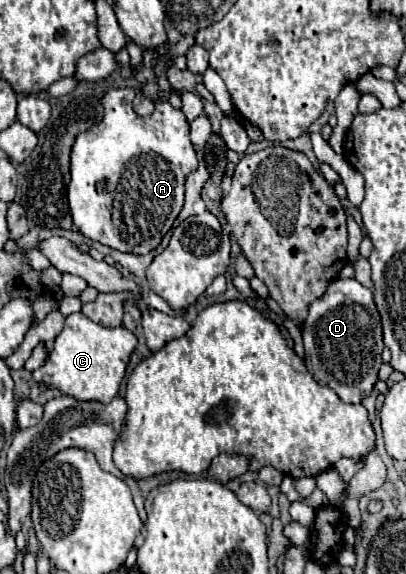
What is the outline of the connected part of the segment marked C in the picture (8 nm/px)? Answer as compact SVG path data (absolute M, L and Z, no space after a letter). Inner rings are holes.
M82 312L70 314L64 330L54 342L52 354L38 370L32 372L32 380L58 388L62 394L74 396L76 400L96 400L108 404L108 400L112 400L120 390L136 344L138 338L124 326L108 328L92 322Z

